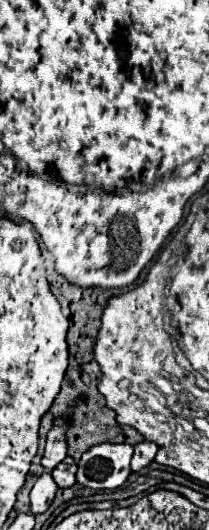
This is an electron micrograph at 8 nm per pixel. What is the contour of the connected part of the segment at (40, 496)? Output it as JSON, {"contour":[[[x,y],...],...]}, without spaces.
{"contour":[[[49,472],[41,474],[31,490],[31,514],[41,514],[49,508],[57,494],[57,484]]]}

